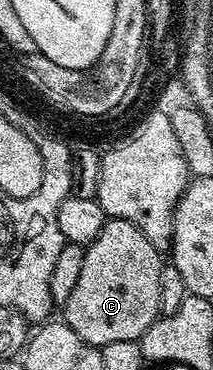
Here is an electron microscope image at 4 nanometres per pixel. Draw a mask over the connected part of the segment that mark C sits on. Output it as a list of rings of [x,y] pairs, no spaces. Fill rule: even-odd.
[[[108,218],[102,232],[88,245],[82,260],[82,272],[78,276],[78,285],[70,292],[70,300],[62,303],[63,321],[79,338],[97,348],[114,340],[138,340],[161,317],[158,280],[162,280],[162,254],[156,249],[134,224],[121,218]]]

